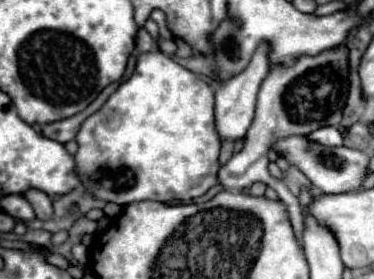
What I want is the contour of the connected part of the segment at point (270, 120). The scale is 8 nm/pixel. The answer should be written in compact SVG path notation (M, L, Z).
M336 47L330 51L322 51L320 55L314 57L302 57L296 61L294 67L274 67L268 77L262 81L260 93L258 93L258 103L256 103L256 115L254 121L246 133L244 147L242 151L234 153L232 159L220 167L218 171L218 183L230 191L230 189L244 189L250 187L256 181L262 181L270 185L280 201L288 207L290 223L294 229L294 235L302 243L302 233L304 233L304 219L300 211L300 201L294 197L288 187L274 179L268 173L268 151L274 147L276 141L292 137L292 135L306 135L312 133L314 129L326 127L326 125L338 125L342 119L342 109L346 105L348 97L348 57L346 57L346 47Z

